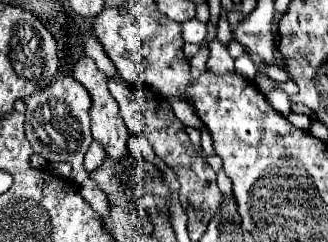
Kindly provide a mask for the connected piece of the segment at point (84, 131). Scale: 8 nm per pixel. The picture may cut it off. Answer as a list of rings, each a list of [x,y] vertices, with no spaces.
[[[62,77],[48,89],[26,99],[24,129],[26,129],[26,139],[30,141],[34,153],[42,155],[50,163],[62,161],[62,163],[72,165],[72,181],[74,181],[78,193],[84,197],[84,201],[88,201],[88,205],[92,205],[92,209],[96,209],[96,213],[100,217],[104,217],[104,213],[108,213],[108,207],[110,207],[108,197],[104,191],[100,191],[100,189],[96,189],[96,185],[92,185],[92,181],[88,179],[88,175],[84,173],[84,167],[82,167],[82,159],[92,143],[88,109],[90,109],[88,91],[80,83],[76,83],[74,77]]]

